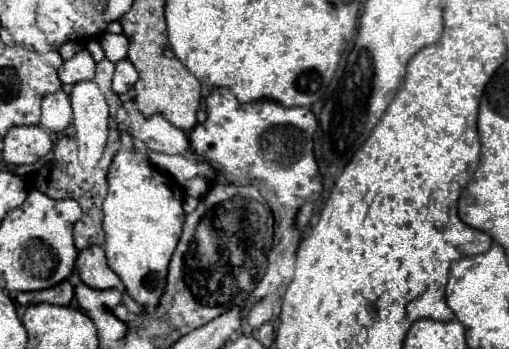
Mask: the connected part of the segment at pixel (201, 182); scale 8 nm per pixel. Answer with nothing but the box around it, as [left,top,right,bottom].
[185,177,207,197]

